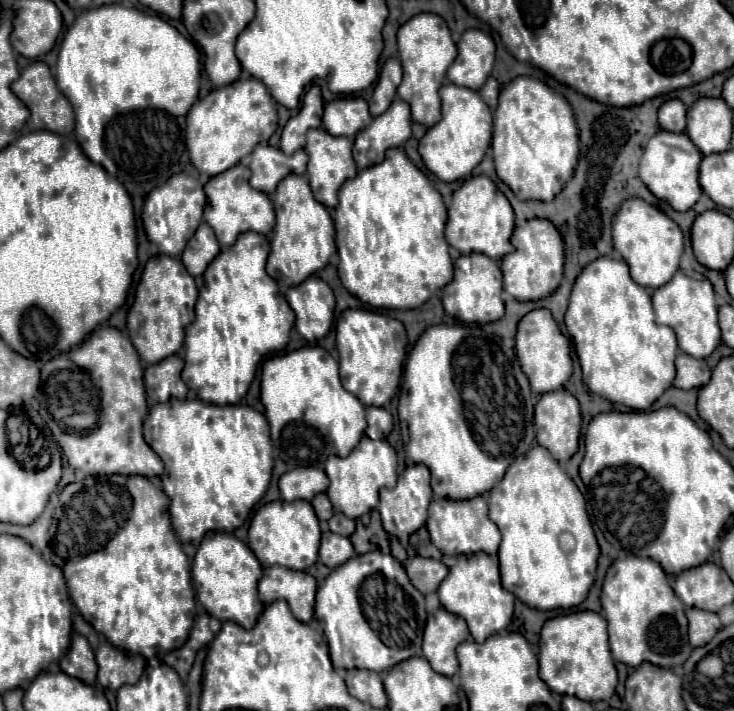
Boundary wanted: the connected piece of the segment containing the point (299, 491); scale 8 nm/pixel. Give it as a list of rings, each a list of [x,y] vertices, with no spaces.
[[[294,468],[280,476],[278,488],[284,500],[312,500],[316,494],[326,492],[328,476],[320,468]]]

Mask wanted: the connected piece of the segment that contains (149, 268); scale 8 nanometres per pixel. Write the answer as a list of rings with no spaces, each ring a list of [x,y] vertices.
[[[160,254],[152,256],[146,262],[134,292],[134,302],[126,318],[128,336],[144,362],[154,364],[178,352],[178,348],[184,342],[184,328],[194,320],[196,298],[198,298],[196,282],[186,272],[180,258]]]

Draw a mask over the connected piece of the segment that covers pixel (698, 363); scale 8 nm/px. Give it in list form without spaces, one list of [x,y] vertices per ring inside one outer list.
[[[678,354],[676,378],[674,378],[676,388],[684,388],[684,390],[700,388],[708,380],[710,380],[710,366],[706,364],[706,360],[698,360],[688,354]]]

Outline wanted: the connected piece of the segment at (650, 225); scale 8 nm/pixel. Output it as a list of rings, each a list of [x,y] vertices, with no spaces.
[[[632,196],[622,202],[620,210],[614,216],[612,238],[614,238],[614,250],[618,250],[620,256],[626,260],[626,264],[630,266],[632,278],[640,286],[660,288],[678,270],[680,254],[684,248],[682,230],[672,218],[668,218],[664,212],[644,202],[642,198]]]

